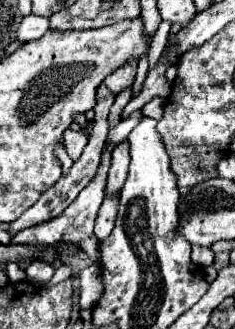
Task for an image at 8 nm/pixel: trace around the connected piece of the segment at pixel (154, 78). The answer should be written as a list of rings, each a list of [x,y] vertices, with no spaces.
[[[157,63],[155,69],[149,71],[149,75],[147,75],[147,79],[145,79],[145,83],[143,83],[141,93],[139,93],[133,101],[129,101],[123,109],[122,119],[127,118],[133,111],[141,109],[141,107],[143,107],[147,101],[151,101],[153,97],[167,97],[167,95],[169,95],[171,85],[165,81],[165,69],[167,69],[167,67],[165,67],[163,63]]]

